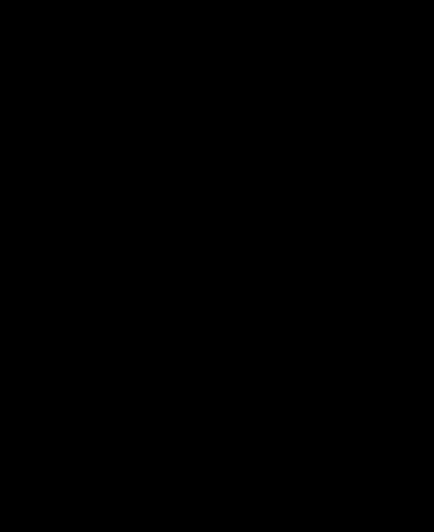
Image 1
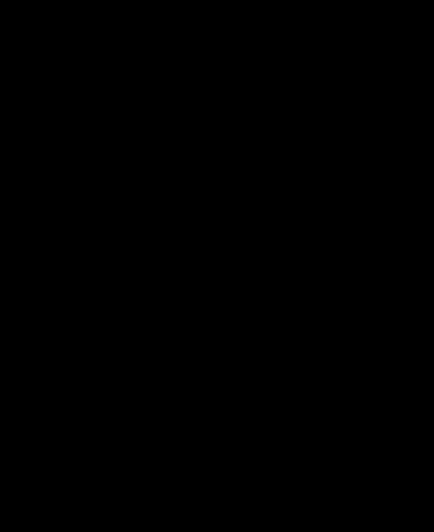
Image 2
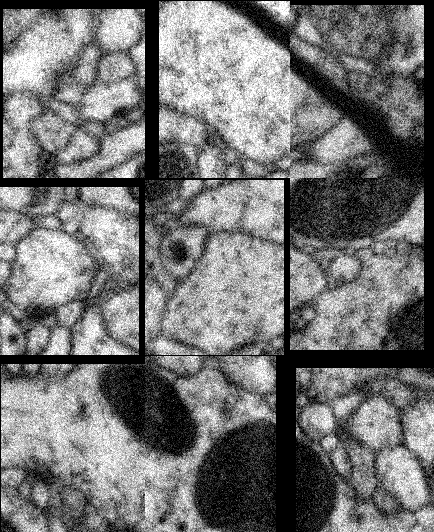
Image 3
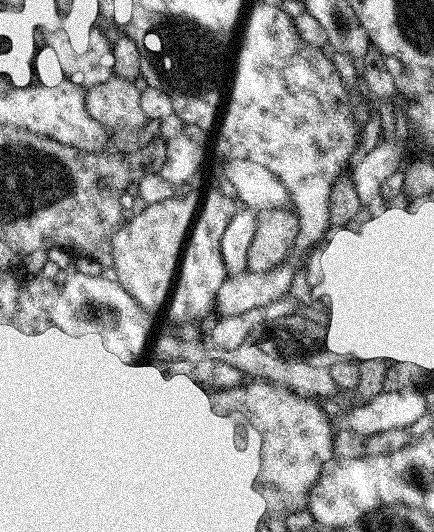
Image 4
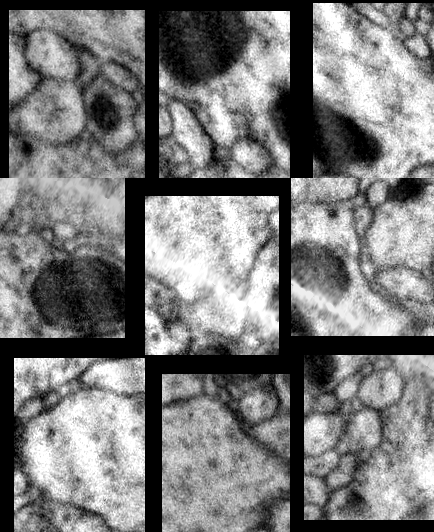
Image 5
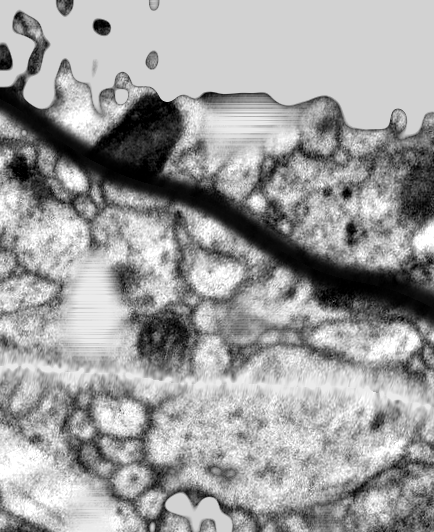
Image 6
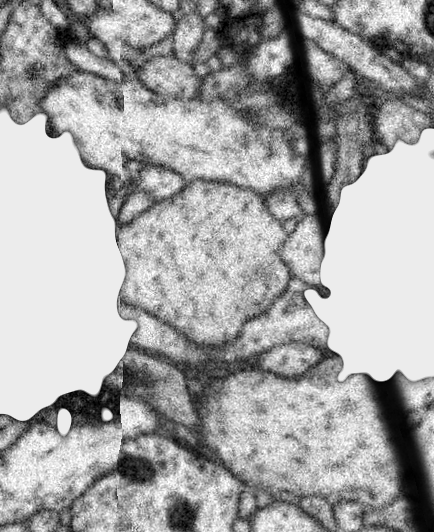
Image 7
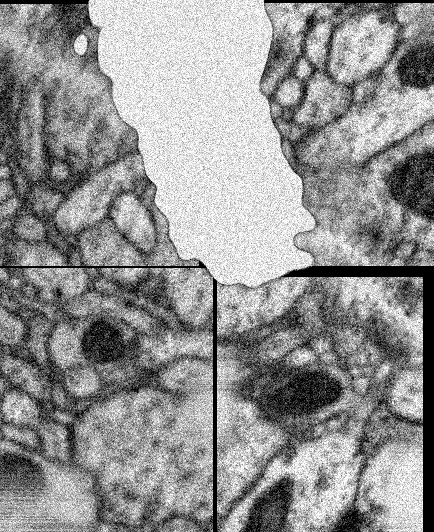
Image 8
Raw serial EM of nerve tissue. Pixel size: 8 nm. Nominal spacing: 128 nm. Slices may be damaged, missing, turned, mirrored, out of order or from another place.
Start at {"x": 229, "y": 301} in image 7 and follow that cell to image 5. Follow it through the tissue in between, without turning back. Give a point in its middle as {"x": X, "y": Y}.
{"x": 193, "y": 232}

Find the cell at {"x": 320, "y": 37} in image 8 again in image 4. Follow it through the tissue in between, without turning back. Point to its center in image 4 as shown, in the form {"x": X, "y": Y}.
{"x": 126, "y": 59}

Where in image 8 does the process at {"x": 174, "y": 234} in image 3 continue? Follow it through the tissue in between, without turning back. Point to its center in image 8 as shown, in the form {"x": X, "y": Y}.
{"x": 131, "y": 215}

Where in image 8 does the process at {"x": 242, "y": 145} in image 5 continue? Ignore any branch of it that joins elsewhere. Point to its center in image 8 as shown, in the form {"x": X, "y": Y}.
{"x": 86, "y": 204}

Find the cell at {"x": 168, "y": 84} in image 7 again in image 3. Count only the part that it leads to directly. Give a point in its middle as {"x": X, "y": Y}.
{"x": 376, "y": 423}

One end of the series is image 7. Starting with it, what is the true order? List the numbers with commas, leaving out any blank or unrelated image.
7, 8, 4, 3, 6, 5

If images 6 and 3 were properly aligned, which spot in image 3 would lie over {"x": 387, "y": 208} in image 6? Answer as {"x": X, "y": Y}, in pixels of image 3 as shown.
{"x": 406, "y": 318}

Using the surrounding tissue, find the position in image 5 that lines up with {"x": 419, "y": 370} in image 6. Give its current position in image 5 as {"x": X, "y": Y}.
{"x": 60, "y": 409}

